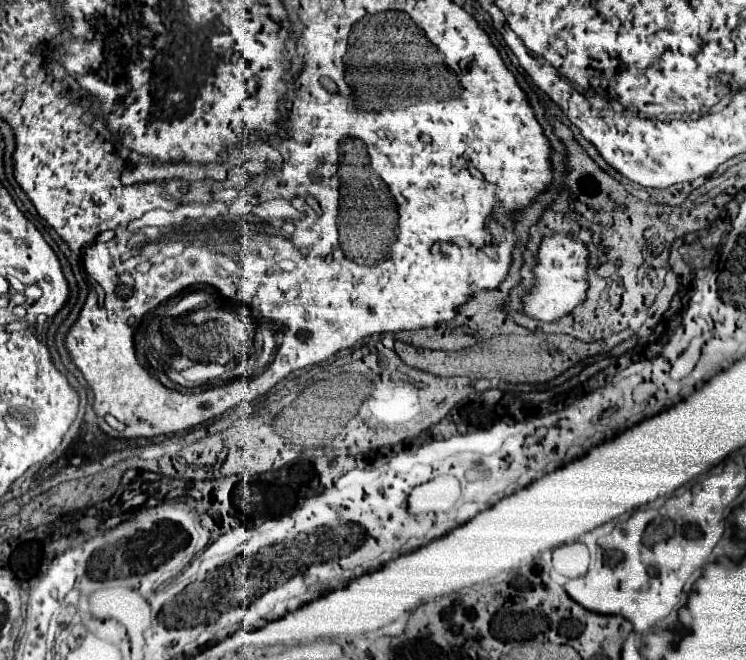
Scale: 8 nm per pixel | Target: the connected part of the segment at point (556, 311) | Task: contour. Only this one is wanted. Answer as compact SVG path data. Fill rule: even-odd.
M555 234L553 238L545 238L539 248L539 266L535 268L535 286L533 292L523 298L525 314L543 322L553 322L559 316L571 312L577 304L583 302L587 290L587 248L581 240L569 238L563 234Z

